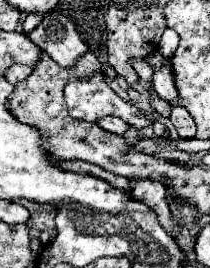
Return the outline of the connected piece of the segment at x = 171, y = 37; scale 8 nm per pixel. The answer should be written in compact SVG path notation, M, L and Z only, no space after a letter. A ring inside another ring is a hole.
M168 28L162 34L162 40L160 40L160 54L166 56L166 58L170 58L178 50L178 42L180 42L180 36L172 28Z

